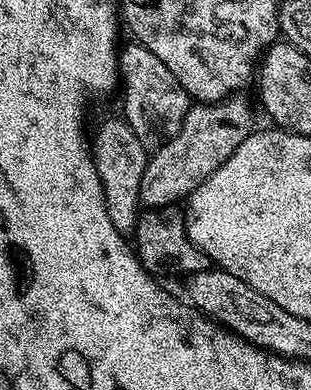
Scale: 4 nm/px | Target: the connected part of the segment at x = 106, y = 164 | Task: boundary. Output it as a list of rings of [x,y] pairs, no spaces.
[[[120,117],[109,118],[101,123],[95,136],[91,138],[92,156],[101,178],[105,194],[106,209],[113,226],[119,233],[132,233],[141,215],[140,188],[142,175],[149,155],[147,146],[135,134],[126,121]]]

